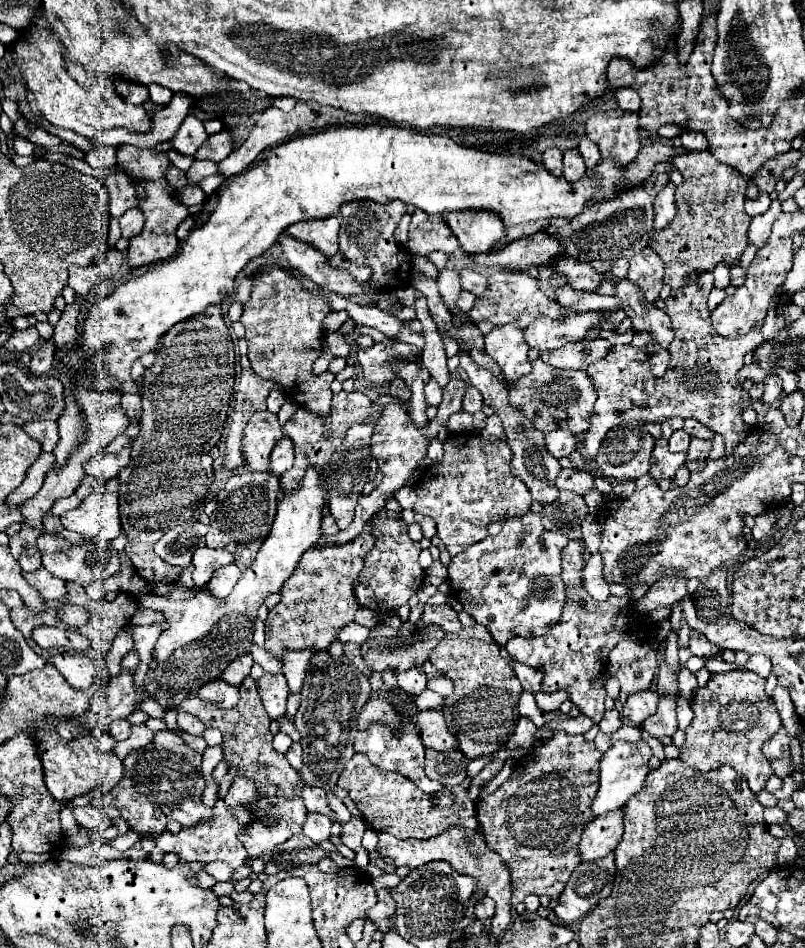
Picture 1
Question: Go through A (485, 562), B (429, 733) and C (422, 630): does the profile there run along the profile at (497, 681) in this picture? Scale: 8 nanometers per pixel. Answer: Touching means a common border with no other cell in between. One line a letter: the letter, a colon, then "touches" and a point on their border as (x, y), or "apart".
A: touches (490, 633)
B: touches (448, 729)
C: touches (433, 650)

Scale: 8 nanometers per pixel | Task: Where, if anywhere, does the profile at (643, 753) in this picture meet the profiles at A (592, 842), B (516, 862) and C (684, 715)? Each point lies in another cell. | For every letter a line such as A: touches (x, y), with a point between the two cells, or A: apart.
A: touches (610, 810)
B: touches (598, 787)
C: apart

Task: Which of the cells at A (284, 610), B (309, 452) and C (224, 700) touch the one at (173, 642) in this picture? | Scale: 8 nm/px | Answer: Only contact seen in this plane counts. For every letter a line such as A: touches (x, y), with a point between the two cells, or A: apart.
A: touches (294, 569)
B: touches (302, 478)
C: touches (206, 683)

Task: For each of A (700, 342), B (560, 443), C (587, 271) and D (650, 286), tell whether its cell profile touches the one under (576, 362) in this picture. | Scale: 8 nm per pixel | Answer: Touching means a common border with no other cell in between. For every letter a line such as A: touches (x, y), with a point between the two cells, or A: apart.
A: touches (600, 359)
B: apart
C: apart
D: apart

